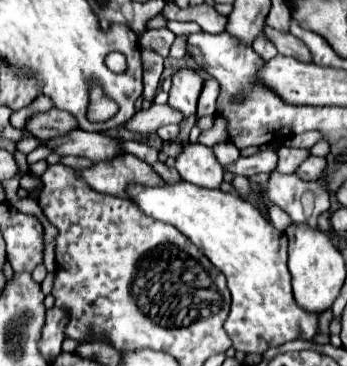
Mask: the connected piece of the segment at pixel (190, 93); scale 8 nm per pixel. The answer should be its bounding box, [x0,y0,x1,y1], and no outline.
[169,69,203,117]

